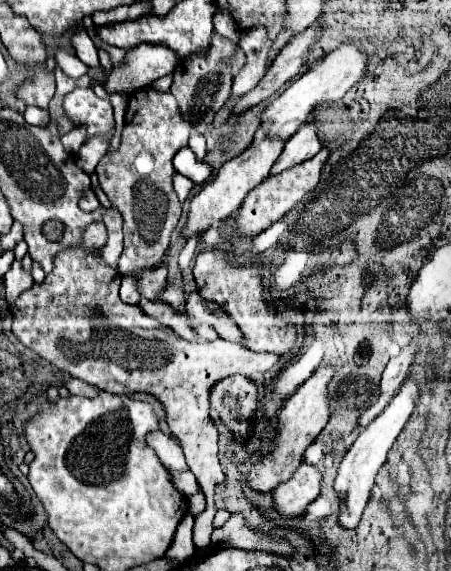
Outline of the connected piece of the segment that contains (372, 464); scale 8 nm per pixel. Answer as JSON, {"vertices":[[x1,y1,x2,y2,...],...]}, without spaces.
{"vertices":[[408,378,400,392,394,396,394,400,386,406,386,410,374,418,356,438,356,442,352,444,352,448,346,452,346,456,342,458,340,462,340,468,338,468,338,476,334,480,334,490,340,498,340,502,344,502,344,508,340,510,338,514,338,524,346,530,352,530,358,526,360,522,360,516,368,504,368,496,370,496,370,488,374,486,374,480,376,480,376,474,380,470,380,466,386,462,386,456,388,456,388,450,392,448,394,440,398,438,398,434,402,432,404,424,408,422,412,410,414,410,414,404,416,404,416,398,418,398,418,386,412,378]]}

